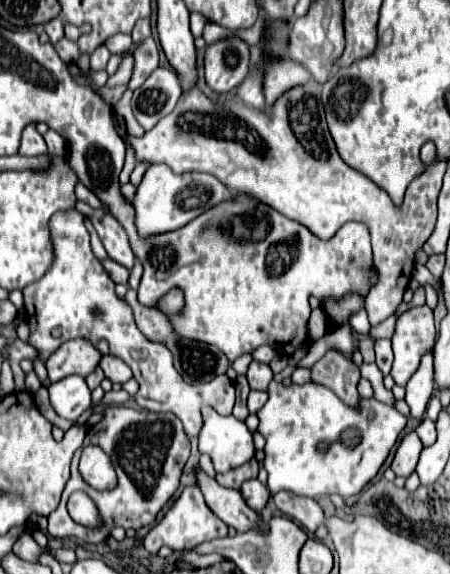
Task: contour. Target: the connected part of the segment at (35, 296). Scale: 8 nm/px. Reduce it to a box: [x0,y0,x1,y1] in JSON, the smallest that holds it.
[23,210,236,438]

